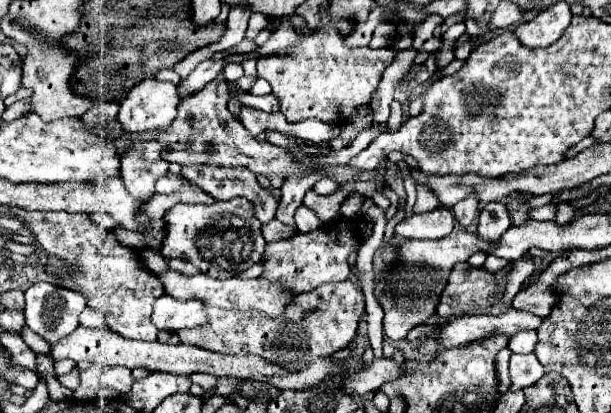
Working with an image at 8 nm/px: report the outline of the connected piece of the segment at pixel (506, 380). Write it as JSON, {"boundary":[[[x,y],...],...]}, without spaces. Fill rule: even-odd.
{"boundary":[[[504,347],[498,355],[496,355],[496,379],[498,379],[498,395],[506,393],[510,387],[510,375],[508,375],[508,359],[510,359],[512,351],[508,347]]]}

